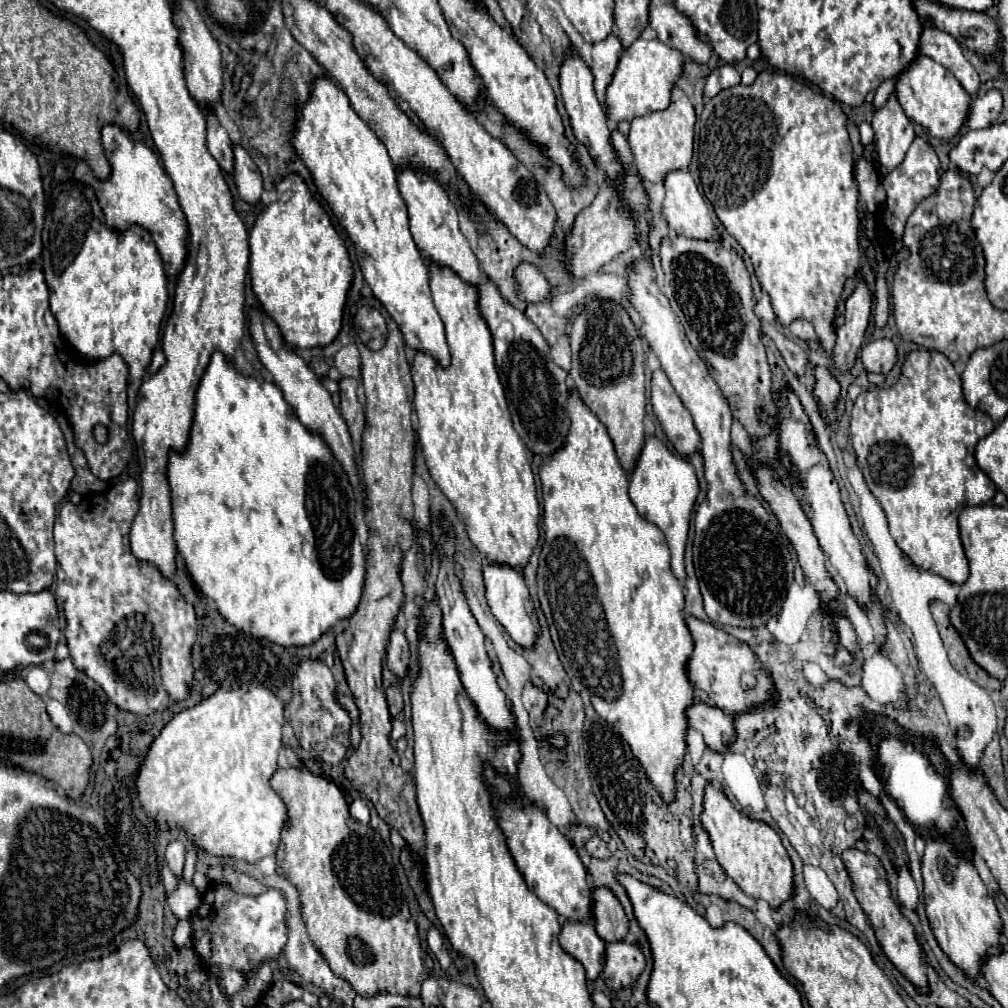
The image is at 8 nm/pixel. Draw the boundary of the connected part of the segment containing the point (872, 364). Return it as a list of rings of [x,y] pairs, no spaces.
[[[888,338],[872,340],[862,346],[860,358],[862,358],[866,372],[888,374],[896,362],[896,346]]]

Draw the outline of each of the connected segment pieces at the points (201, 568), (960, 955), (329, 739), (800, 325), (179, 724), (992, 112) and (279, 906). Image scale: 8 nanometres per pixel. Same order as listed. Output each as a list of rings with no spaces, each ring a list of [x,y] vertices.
[[[214,352],[196,392],[190,444],[182,452],[170,452],[168,480],[172,488],[173,539],[176,540],[176,548],[180,556],[184,558],[186,568],[196,588],[202,592],[202,596],[216,602],[218,612],[228,624],[256,638],[264,638],[268,642],[290,648],[290,646],[314,644],[336,622],[350,618],[356,612],[360,596],[362,596],[362,588],[364,588],[364,552],[362,552],[362,544],[356,532],[356,498],[354,498],[352,486],[342,466],[336,462],[336,458],[328,450],[326,442],[318,434],[310,434],[300,424],[300,420],[296,418],[296,414],[292,412],[292,408],[288,406],[288,402],[284,400],[276,384],[260,382],[252,376],[248,378],[240,376],[234,370],[234,366],[228,364],[224,354]]]
[[[928,838],[922,856],[922,878],[926,916],[940,948],[970,978],[982,976],[980,958],[984,958],[984,954],[996,954],[1002,920],[976,868],[956,852],[948,838]]]
[[[302,662],[294,674],[294,696],[288,704],[290,722],[302,748],[322,762],[340,764],[350,748],[352,720],[336,698],[336,682],[324,662]]]
[[[794,320],[790,326],[788,326],[790,334],[800,338],[800,340],[816,340],[816,332],[814,332],[814,326],[806,320]]]
[[[248,682],[238,690],[216,690],[200,704],[178,712],[152,740],[144,762],[134,776],[134,788],[142,810],[160,826],[160,830],[182,828],[196,848],[208,854],[258,862],[272,856],[280,842],[286,810],[282,798],[270,788],[270,776],[278,768],[278,750],[282,746],[284,704],[264,686]]]
[[[992,88],[984,96],[978,96],[972,102],[972,110],[968,114],[966,128],[978,130],[978,128],[988,128],[1002,112],[1002,92]]]
[[[214,884],[202,894],[202,904],[192,912],[192,944],[202,964],[210,964],[210,974],[220,978],[222,994],[238,992],[246,978],[242,972],[252,972],[268,960],[276,960],[286,942],[284,896],[278,890],[266,890],[256,898],[234,892],[226,884]]]

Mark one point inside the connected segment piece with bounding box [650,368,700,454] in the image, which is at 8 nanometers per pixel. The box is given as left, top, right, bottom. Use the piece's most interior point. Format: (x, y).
(677, 422)

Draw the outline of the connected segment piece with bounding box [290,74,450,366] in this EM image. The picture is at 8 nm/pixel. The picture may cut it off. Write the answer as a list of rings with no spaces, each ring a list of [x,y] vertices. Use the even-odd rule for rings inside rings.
[[[326,74],[312,80],[310,96],[298,112],[300,118],[294,122],[290,146],[310,170],[320,196],[354,242],[364,280],[396,320],[406,344],[416,350],[428,350],[440,366],[448,366],[450,352],[442,318],[432,302],[428,266],[410,234],[408,212],[396,184],[396,166],[386,146],[352,110],[342,88]]]

